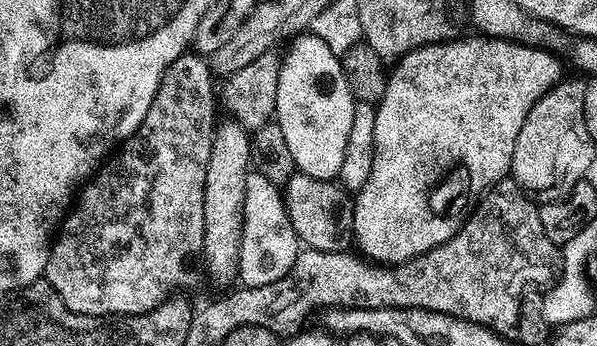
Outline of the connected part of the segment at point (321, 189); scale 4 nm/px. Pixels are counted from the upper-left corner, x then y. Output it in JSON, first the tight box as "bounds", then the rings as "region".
{"bounds":[282,172,349,252],"region":[[[296,172],[287,179],[282,192],[283,202],[287,205],[287,215],[293,224],[293,232],[297,232],[304,247],[325,252],[343,252],[348,249],[349,222],[345,217],[345,210],[343,214],[343,205],[346,202],[348,205],[349,198],[334,181],[317,180],[313,176]]]}

